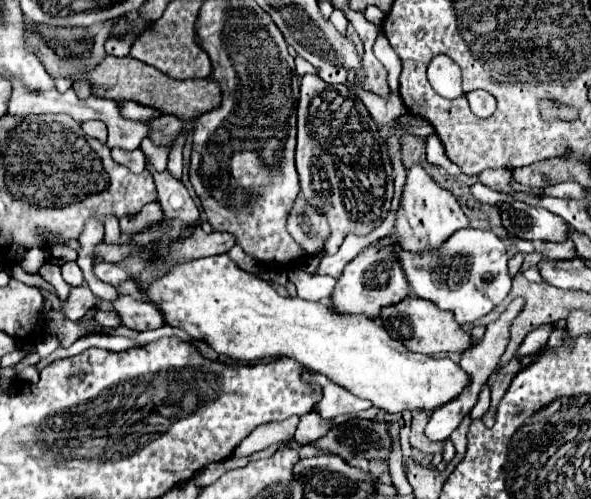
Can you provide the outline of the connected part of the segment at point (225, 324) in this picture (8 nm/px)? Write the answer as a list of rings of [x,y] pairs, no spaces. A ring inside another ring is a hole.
[[[227,254],[205,258],[205,262],[173,264],[163,276],[151,284],[137,284],[147,294],[147,300],[155,304],[165,324],[185,330],[193,340],[207,342],[217,354],[225,354],[235,360],[263,360],[263,358],[295,358],[309,370],[327,376],[335,384],[351,390],[355,396],[373,402],[373,406],[385,412],[403,410],[437,410],[455,400],[467,386],[469,376],[449,358],[433,358],[407,350],[399,340],[391,338],[383,326],[363,316],[337,316],[325,302],[307,302],[301,298],[283,298],[263,278],[243,272]],[[189,264],[205,264],[205,274],[191,270]]]

